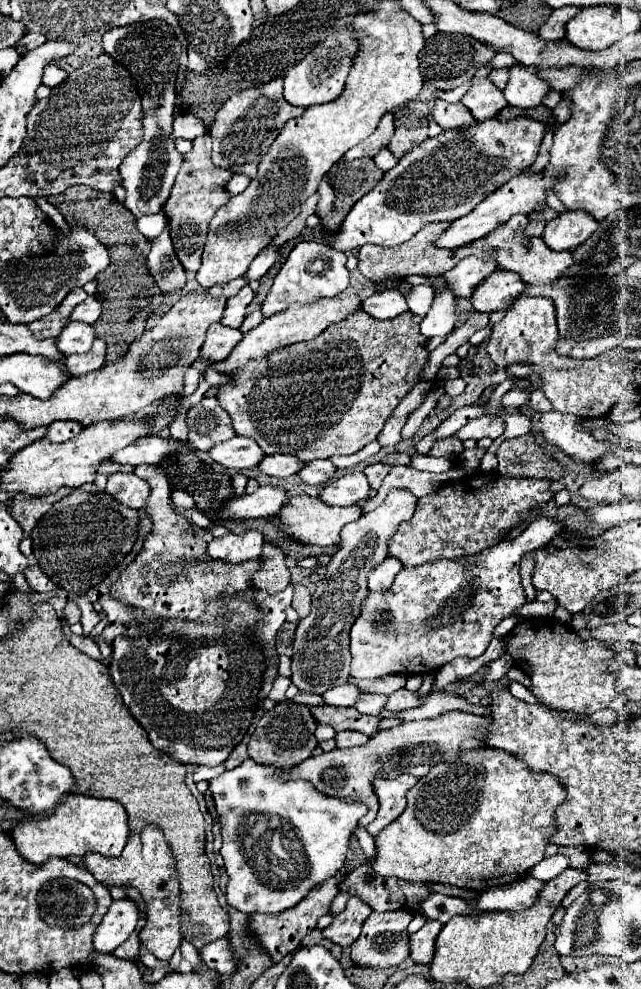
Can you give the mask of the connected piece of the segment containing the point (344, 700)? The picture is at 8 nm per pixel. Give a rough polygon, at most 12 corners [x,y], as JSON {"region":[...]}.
{"region":[[353,684],[329,688],[323,702],[353,706],[359,694]]}

